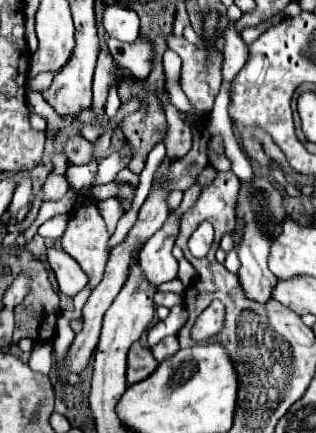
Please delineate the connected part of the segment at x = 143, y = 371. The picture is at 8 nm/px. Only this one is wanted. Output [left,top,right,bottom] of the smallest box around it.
[128,342,158,384]

